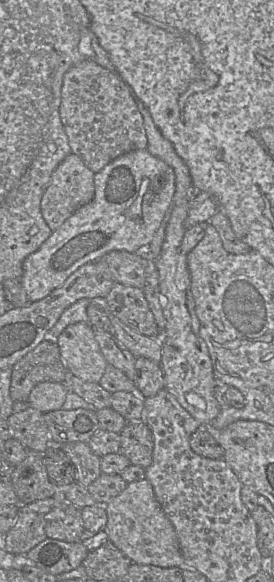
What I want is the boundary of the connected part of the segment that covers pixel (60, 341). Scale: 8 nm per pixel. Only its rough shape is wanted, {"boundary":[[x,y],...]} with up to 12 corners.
{"boundary":[[89,322],[56,343],[69,373],[99,383],[108,363]]}

